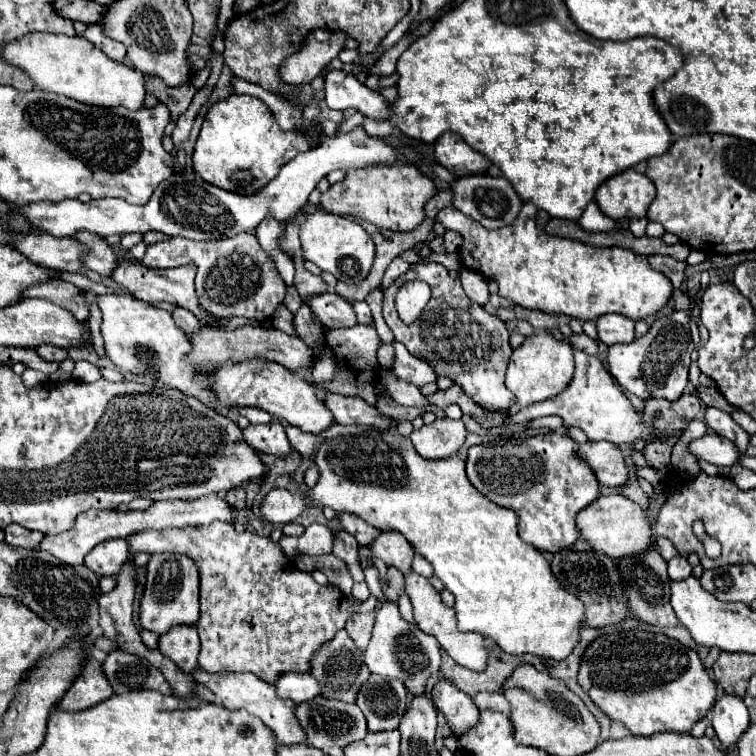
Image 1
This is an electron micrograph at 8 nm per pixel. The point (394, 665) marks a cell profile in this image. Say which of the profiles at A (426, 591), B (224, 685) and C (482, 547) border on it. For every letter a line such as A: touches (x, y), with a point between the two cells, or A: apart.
A: touches (428, 634)
B: apart
C: apart

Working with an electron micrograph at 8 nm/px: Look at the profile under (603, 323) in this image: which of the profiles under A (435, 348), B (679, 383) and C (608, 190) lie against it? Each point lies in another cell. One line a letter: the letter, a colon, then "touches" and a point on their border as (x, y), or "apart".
A: apart
B: touches (621, 343)
C: apart

